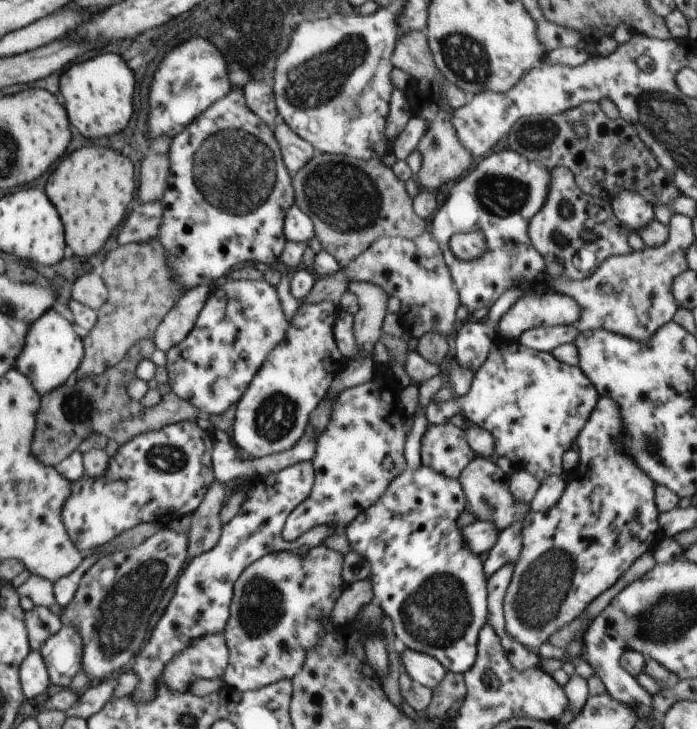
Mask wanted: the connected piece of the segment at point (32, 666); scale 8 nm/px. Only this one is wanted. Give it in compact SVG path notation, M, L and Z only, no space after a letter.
M32 650L29 653L29 656L20 668L20 674L27 698L37 698L52 683L48 666L45 664L41 651Z

